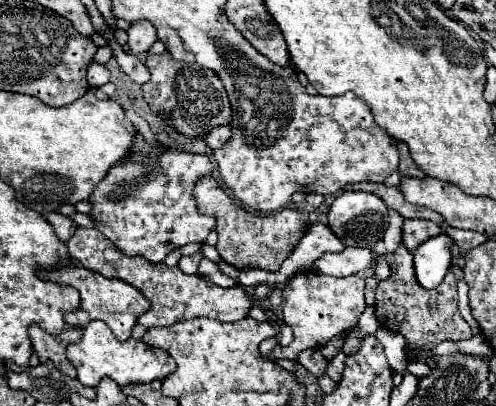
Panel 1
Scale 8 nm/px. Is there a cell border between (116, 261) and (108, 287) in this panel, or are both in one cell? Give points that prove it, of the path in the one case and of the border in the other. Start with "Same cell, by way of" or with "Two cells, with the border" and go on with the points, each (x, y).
Two cells, with the border (72, 260), (94, 272), (103, 274), (105, 277), (119, 278), (135, 286), (146, 297), (146, 300), (150, 302), (148, 310), (137, 319), (137, 324)

